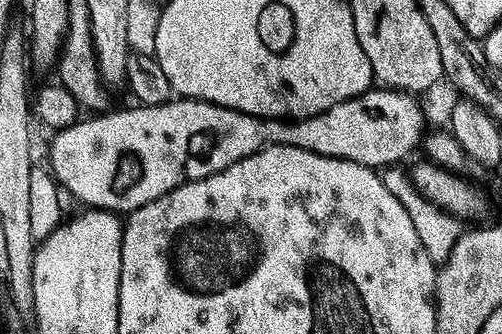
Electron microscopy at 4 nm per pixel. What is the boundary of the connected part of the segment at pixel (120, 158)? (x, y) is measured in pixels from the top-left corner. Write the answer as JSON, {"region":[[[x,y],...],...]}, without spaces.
{"region":[[[370,87],[365,92],[360,93],[358,97],[347,99],[343,103],[337,103],[335,107],[331,107],[322,113],[316,113],[310,117],[298,117],[296,119],[285,120],[284,118],[268,118],[261,116],[247,115],[245,112],[237,112],[231,108],[224,108],[221,105],[211,104],[209,101],[199,101],[193,98],[170,99],[167,102],[155,106],[149,105],[132,105],[127,109],[115,111],[115,109],[92,116],[93,119],[84,119],[76,121],[71,126],[58,130],[49,149],[50,172],[55,181],[66,191],[66,189],[79,200],[83,201],[87,206],[94,209],[105,209],[116,214],[127,215],[141,206],[145,206],[148,202],[169,193],[171,190],[184,184],[186,181],[197,181],[199,178],[205,178],[207,175],[217,174],[221,170],[225,170],[231,163],[237,162],[241,158],[249,157],[253,153],[265,148],[268,145],[285,145],[291,147],[299,147],[303,151],[311,151],[318,153],[324,157],[338,157],[344,161],[354,161],[360,165],[366,165],[368,169],[380,170],[382,167],[393,167],[412,151],[413,148],[420,146],[423,141],[423,132],[421,133],[421,120],[424,119],[425,113],[421,110],[421,105],[416,96],[411,93],[402,93],[400,89],[390,89],[388,87]]]}

